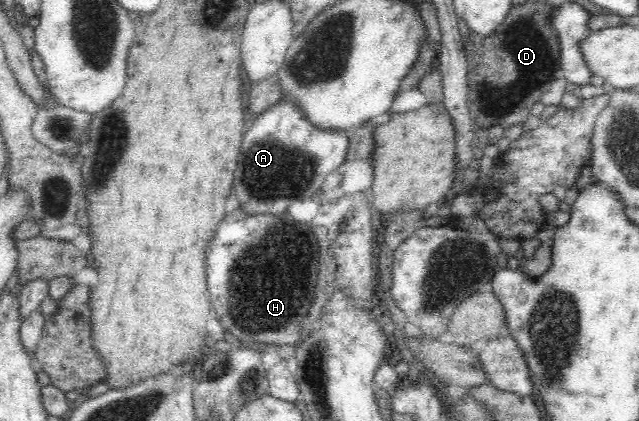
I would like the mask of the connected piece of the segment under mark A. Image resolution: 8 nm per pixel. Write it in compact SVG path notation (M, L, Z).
M282 99L282 101L279 101L279 105L267 109L259 118L255 118L251 128L245 130L243 134L242 145L233 175L233 183L231 185L231 192L233 192L235 199L239 202L238 209L242 209L243 213L247 215L263 215L263 213L265 215L281 215L289 209L289 205L292 205L295 200L316 199L318 196L317 192L323 186L323 181L327 180L327 176L331 175L333 171L338 170L339 167L345 163L348 147L349 134L347 132L327 132L311 126L311 124L303 118L301 111L295 109L295 106L290 101L284 101L284 99Z

